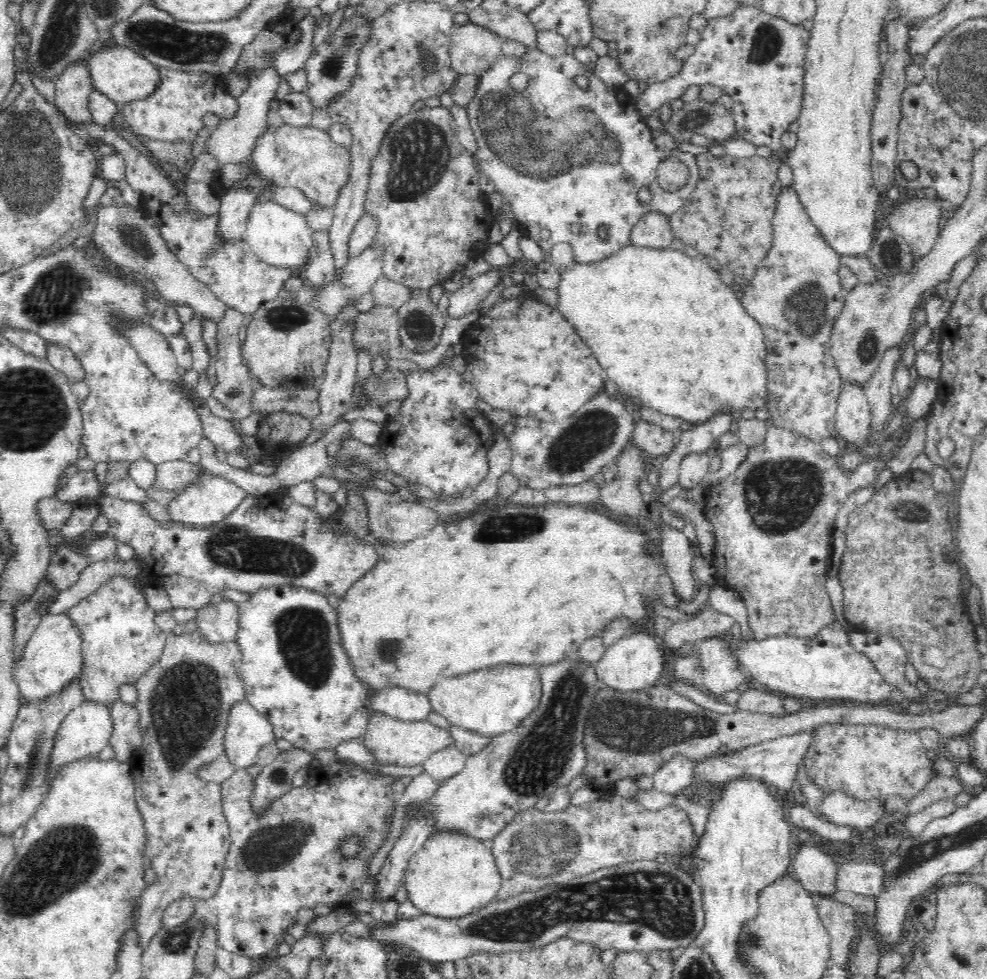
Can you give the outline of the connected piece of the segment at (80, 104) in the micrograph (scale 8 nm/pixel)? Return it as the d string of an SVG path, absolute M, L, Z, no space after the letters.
M84 60L69 65L54 81L52 102L71 122L71 126L84 130L93 124L88 103L93 84Z

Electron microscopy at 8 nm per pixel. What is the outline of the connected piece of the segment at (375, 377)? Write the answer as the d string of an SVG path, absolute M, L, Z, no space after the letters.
M382 370L380 374L370 374L364 384L354 384L351 392L351 406L354 408L386 408L396 400L404 400L409 389L405 374L400 370Z

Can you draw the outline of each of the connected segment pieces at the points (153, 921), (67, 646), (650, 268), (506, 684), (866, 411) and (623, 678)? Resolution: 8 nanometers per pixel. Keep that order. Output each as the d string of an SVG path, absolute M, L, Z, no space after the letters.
M200 630L181 634L169 632L160 660L136 681L138 698L134 707L143 743L130 756L129 763L132 780L135 780L136 801L147 829L145 852L151 862L151 869L157 876L151 891L139 900L134 926L138 948L145 949L161 931L162 913L172 902L182 896L196 900L214 898L222 880L225 859L231 846L231 833L227 817L222 812L220 786L206 783L200 777L200 770L225 750L229 708L245 696L240 677L241 662L242 655L237 640L212 643L206 640Z
M65 613L56 614L56 616L51 614L42 615L38 626L25 642L19 657L14 657L12 663L11 675L13 683L17 686L19 702L22 705L26 705L46 700L50 696L60 696L66 686L69 686L76 678L79 678L80 671L82 670L82 657L79 634L77 634L77 630L67 619Z
M628 244L604 258L596 264L571 264L561 269L558 282L558 305L561 314L575 326L580 337L586 345L594 352L600 367L607 379L614 381L620 389L626 390L632 397L638 398L642 404L650 406L659 413L680 418L692 426L702 426L710 418L718 414L738 414L744 410L760 410L767 406L768 402L768 370L766 367L766 348L764 345L764 334L760 324L749 316L742 307L741 300L736 297L730 286L724 284L719 277L718 271L711 268L700 259L686 255L680 247L664 248L636 248Z
M502 664L480 672L445 678L426 694L432 708L450 724L485 738L491 739L511 731L540 700L541 680L536 665Z
M843 384L838 396L835 430L848 445L867 444L872 434L872 415L863 388Z
M641 627L632 629L604 649L602 656L594 662L596 674L608 687L622 692L655 688L664 672L664 656L658 646L654 635L644 632Z

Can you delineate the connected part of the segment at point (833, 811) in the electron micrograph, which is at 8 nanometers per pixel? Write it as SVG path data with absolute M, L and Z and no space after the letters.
M844 792L828 793L820 802L820 813L824 819L836 825L855 827L858 831L864 831L872 827L884 812L883 800L859 800Z

